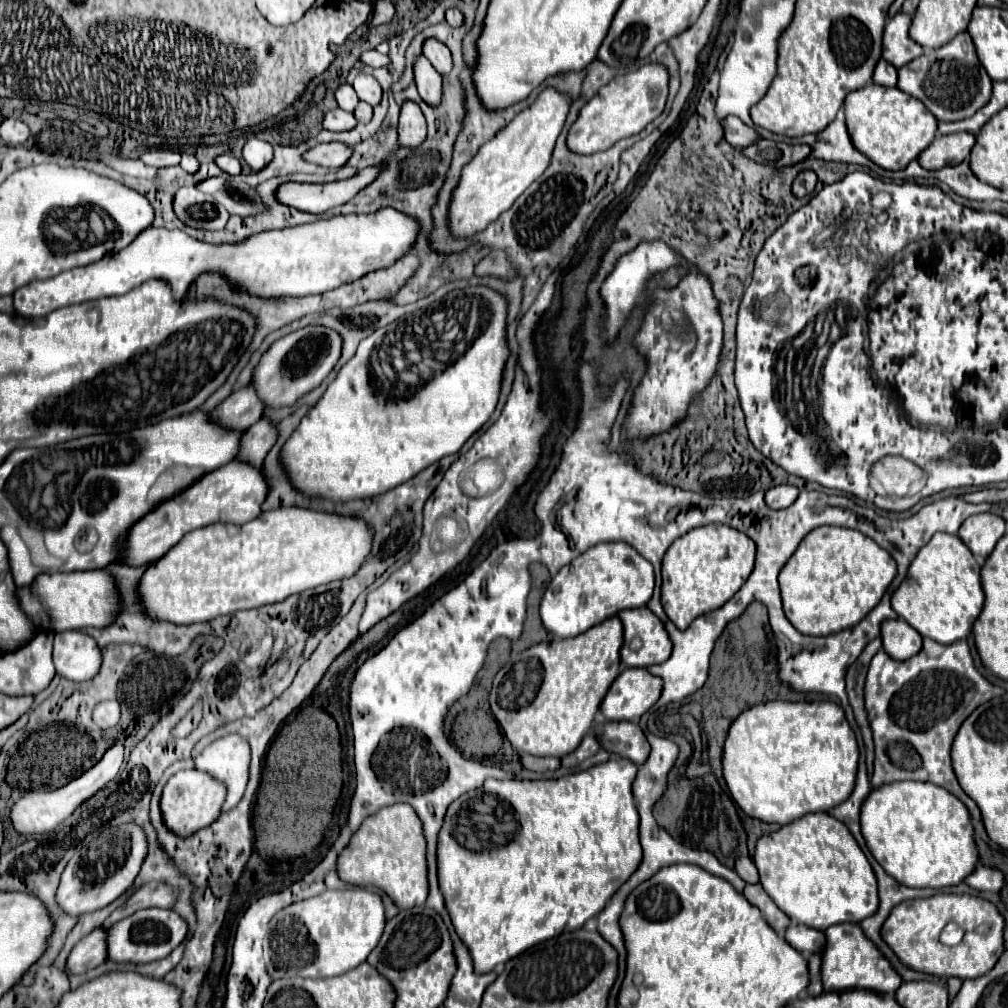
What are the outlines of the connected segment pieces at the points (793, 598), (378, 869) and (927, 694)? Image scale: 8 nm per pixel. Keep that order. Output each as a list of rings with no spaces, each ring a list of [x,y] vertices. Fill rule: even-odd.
[[[822,525],[810,531],[780,571],[788,621],[804,635],[834,635],[860,623],[884,597],[898,569],[886,549],[854,529]]]
[[[396,803],[368,817],[338,857],[338,875],[346,883],[358,887],[372,885],[386,891],[400,909],[424,905],[428,895],[426,837],[422,835],[422,821],[414,807]]]
[[[924,639],[922,651],[908,661],[894,661],[884,651],[878,651],[870,663],[866,677],[866,711],[874,731],[876,743],[876,761],[874,775],[870,779],[872,787],[878,789],[886,783],[894,781],[930,781],[954,793],[970,811],[972,821],[980,823],[982,813],[978,805],[962,791],[950,759],[950,749],[954,743],[954,735],[964,719],[982,703],[992,697],[1002,695],[1000,687],[994,687],[986,677],[978,673],[974,667],[974,659],[966,641],[958,641],[952,645],[940,645],[932,639]],[[890,743],[908,743],[914,747],[922,759],[922,765],[914,771],[906,771],[896,767],[886,749]],[[884,777],[888,781],[884,781]]]

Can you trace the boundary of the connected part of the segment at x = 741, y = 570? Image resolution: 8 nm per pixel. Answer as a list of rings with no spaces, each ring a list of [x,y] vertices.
[[[710,523],[688,531],[670,545],[662,559],[662,605],[670,621],[686,629],[698,615],[706,615],[740,591],[754,569],[756,543],[748,535],[722,523]]]

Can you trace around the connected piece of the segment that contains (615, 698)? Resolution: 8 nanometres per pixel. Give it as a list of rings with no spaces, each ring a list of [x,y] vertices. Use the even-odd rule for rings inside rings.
[[[622,669],[618,679],[606,693],[600,711],[608,721],[640,721],[640,717],[660,699],[660,693],[662,679],[650,675],[648,669]]]

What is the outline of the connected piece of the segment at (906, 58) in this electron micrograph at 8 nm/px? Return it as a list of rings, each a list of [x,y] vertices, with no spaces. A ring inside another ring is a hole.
[[[900,11],[886,23],[886,29],[884,29],[882,57],[888,63],[892,63],[896,69],[904,67],[906,63],[910,63],[912,59],[924,53],[924,49],[914,39],[910,39],[910,33],[908,33],[910,23],[912,23],[912,15]]]

